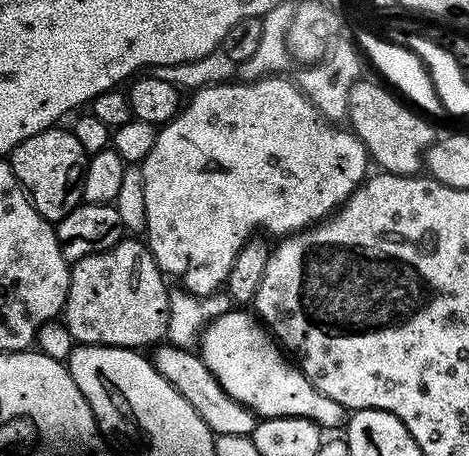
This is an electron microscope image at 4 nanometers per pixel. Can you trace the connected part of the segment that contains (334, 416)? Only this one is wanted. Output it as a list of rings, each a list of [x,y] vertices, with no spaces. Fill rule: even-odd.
[[[246,309],[234,310],[238,311],[226,311],[223,315],[216,316],[214,320],[211,318],[205,324],[205,330],[202,332],[200,340],[200,354],[225,391],[262,417],[267,415],[308,415],[317,419],[323,428],[330,429],[338,422],[339,426],[347,418],[347,408],[343,407],[337,399],[323,395],[310,384],[304,372],[283,354],[274,336],[270,334],[257,314],[251,313],[249,310],[246,312]]]

